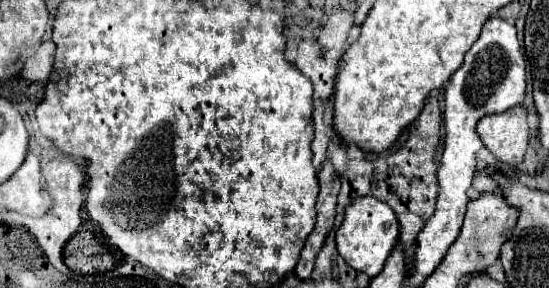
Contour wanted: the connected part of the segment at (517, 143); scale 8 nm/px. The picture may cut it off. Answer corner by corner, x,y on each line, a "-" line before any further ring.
522,105
498,115
484,115
478,121
478,133
486,149
506,165
518,165
528,147
528,121

